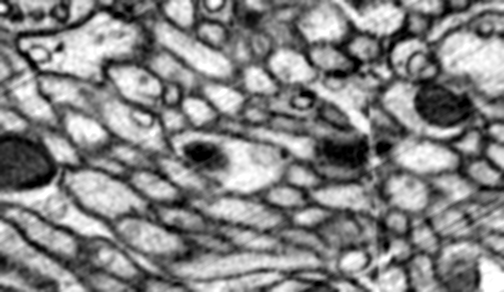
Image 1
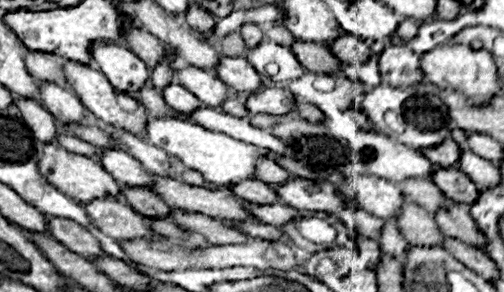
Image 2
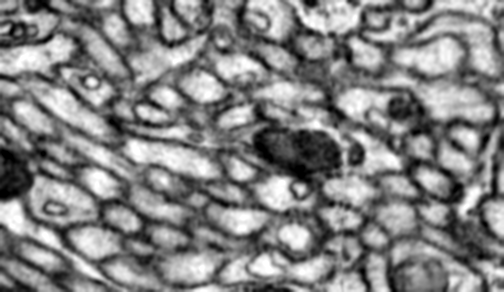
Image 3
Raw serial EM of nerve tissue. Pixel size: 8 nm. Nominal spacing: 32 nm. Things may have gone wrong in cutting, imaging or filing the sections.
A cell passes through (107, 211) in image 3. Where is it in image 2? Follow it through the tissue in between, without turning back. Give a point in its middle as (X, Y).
(147, 202)

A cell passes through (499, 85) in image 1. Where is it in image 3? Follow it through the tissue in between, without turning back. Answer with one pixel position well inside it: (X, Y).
(443, 56)

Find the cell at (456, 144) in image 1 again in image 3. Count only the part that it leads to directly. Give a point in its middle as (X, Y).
(419, 145)

